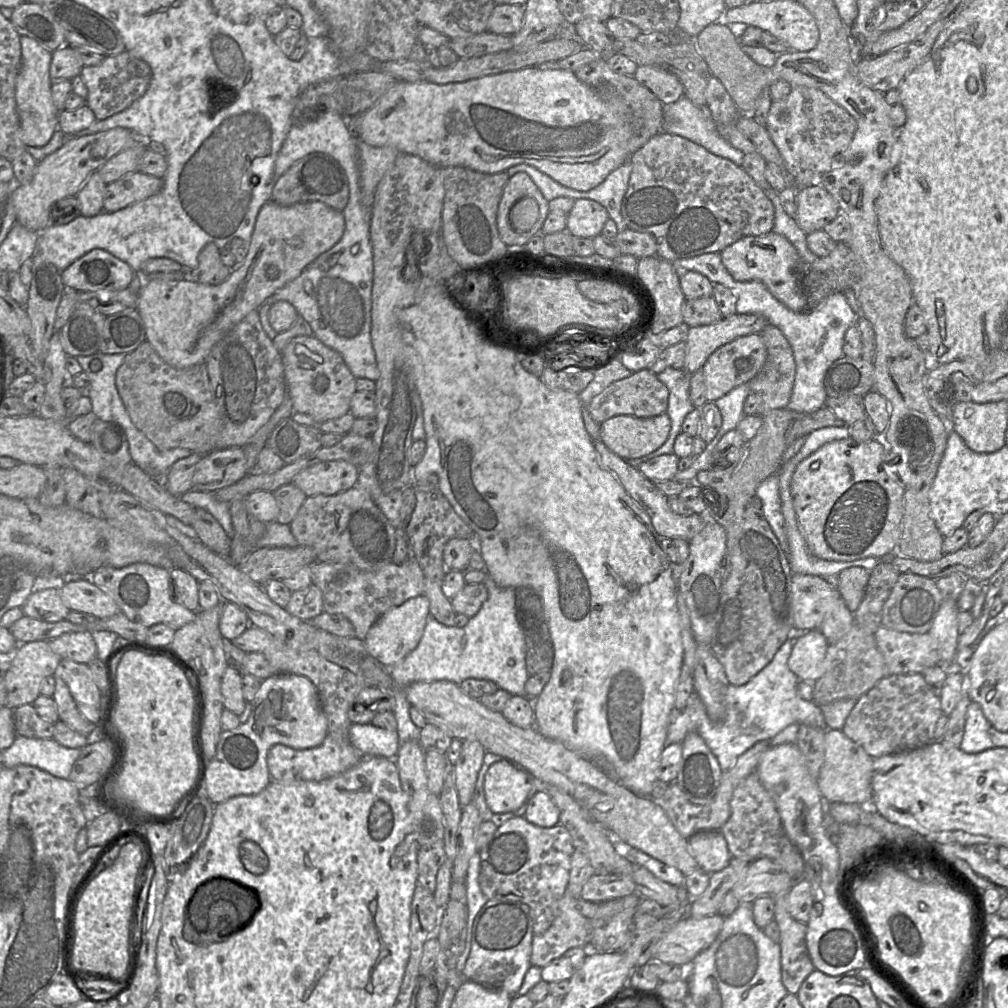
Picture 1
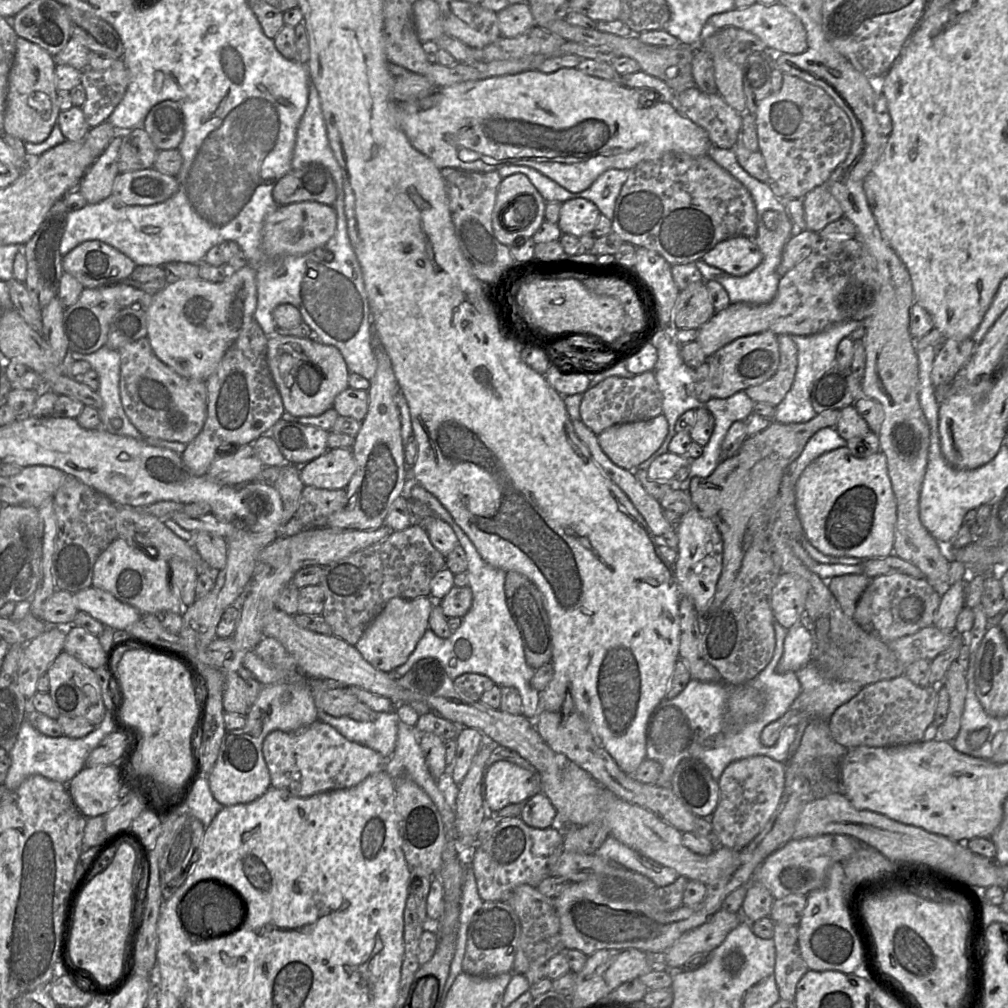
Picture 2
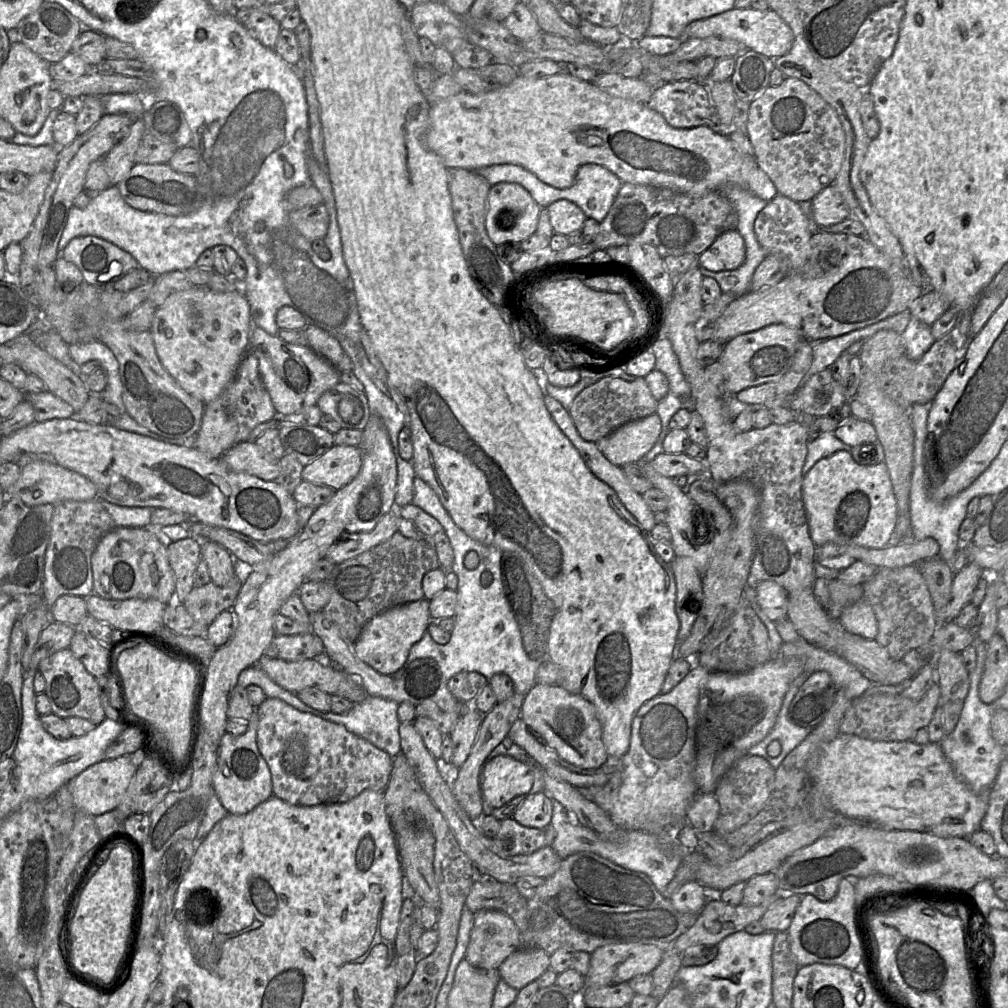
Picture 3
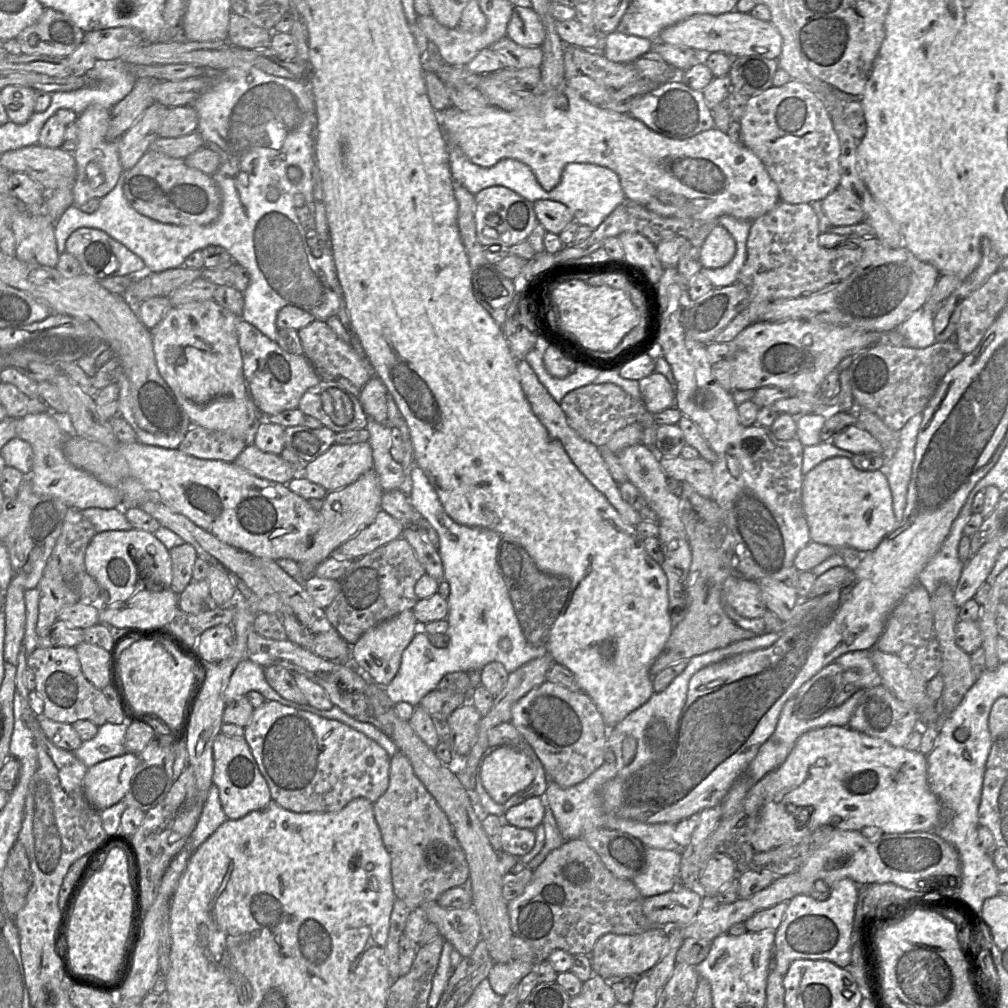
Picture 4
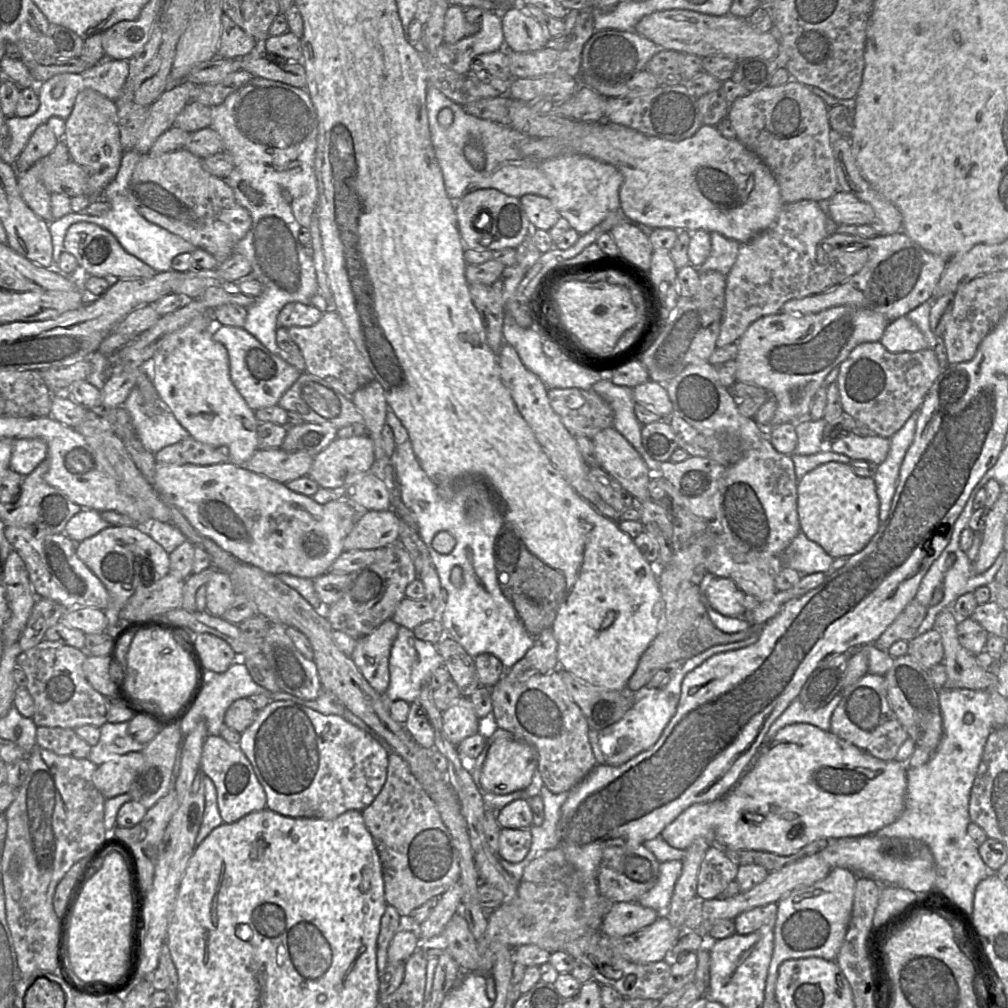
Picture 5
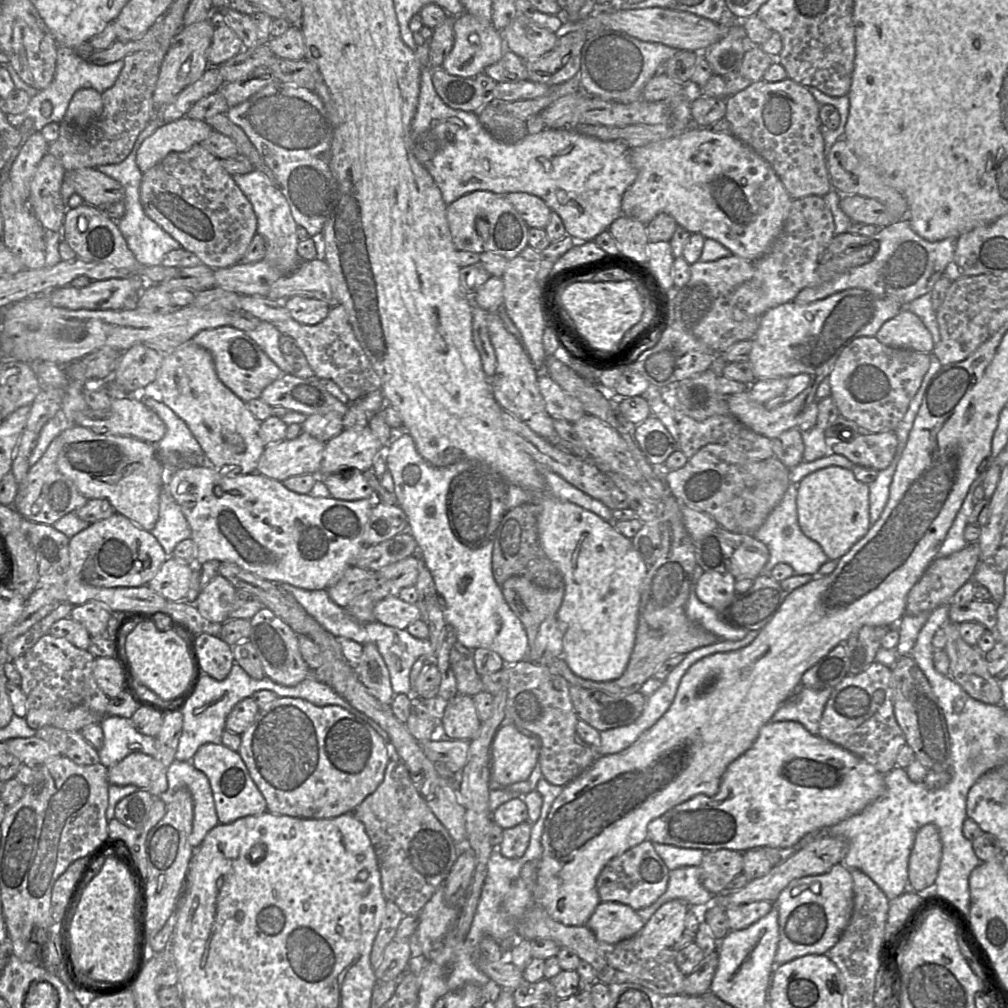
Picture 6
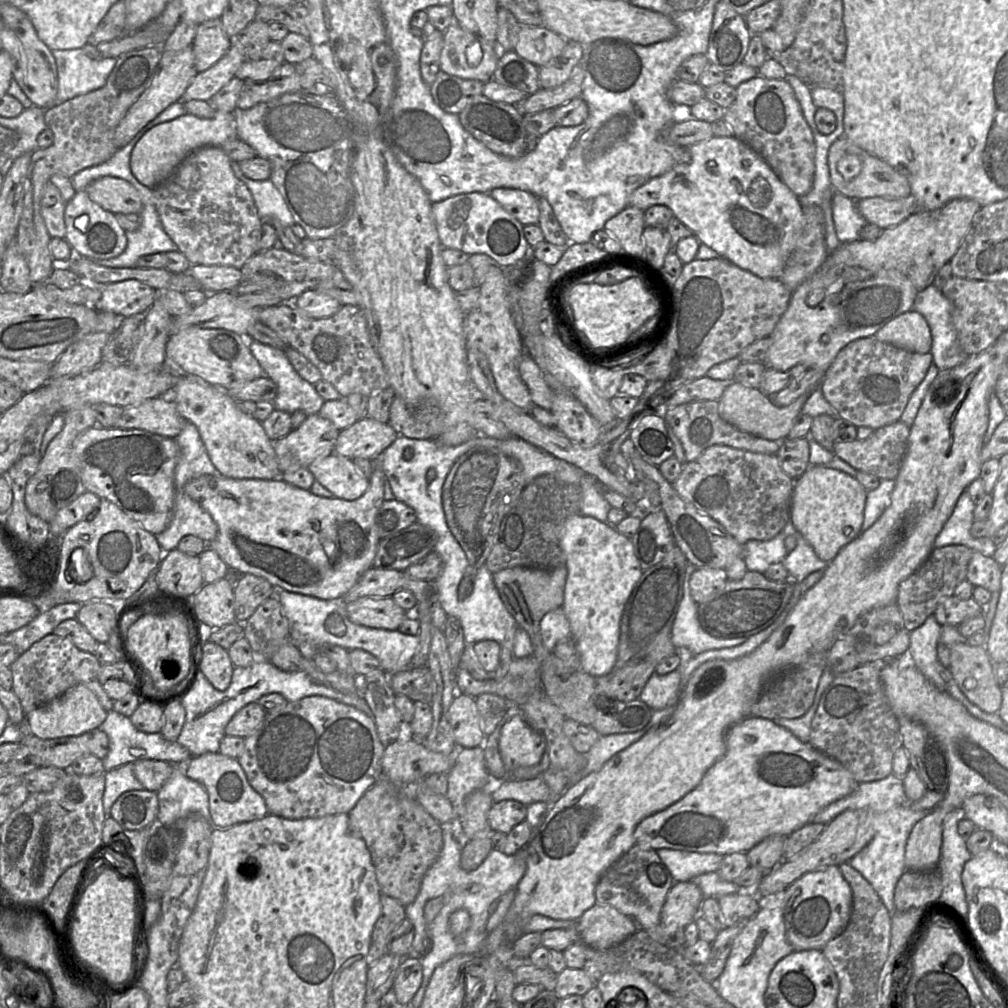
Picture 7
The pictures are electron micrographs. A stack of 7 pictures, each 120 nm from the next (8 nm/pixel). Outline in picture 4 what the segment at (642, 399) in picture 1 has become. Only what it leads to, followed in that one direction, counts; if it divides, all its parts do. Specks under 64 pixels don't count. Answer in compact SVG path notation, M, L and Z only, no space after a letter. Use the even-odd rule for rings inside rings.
M612 383L590 384L577 388L560 402L568 424L586 441L597 447L605 446L618 430L633 423L640 423L647 411L642 400L636 400L619 386Z

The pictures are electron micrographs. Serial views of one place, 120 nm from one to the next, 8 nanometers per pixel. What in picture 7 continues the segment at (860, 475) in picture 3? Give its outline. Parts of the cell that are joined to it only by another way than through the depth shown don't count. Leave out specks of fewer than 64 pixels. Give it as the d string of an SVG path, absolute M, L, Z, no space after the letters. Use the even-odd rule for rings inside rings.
M810 466L794 481L791 499L791 521L798 532L813 547L817 556L829 563L840 550L862 533L867 491L855 479L844 472L824 466Z

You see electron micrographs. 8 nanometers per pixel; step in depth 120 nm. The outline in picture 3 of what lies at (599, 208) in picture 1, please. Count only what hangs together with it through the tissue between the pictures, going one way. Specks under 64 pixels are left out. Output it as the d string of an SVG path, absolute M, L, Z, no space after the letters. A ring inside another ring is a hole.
M560 199L547 207L551 226L556 234L569 235L583 227L587 219L582 209L570 200Z

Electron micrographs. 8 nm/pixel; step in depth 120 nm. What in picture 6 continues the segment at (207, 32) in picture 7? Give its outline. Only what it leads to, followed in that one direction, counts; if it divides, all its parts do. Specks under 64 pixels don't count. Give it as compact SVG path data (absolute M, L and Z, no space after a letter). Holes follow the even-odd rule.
M213 11L209 18L213 26L213 37L207 51L210 66L217 67L245 49L242 40L227 25L220 11Z

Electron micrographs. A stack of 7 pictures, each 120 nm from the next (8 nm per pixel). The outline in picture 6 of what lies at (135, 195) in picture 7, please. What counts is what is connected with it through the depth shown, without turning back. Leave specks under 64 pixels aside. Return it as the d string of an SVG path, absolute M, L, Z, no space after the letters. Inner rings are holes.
M81 168L66 172L65 177L69 178L75 193L87 204L98 207L124 201L123 186L96 168Z

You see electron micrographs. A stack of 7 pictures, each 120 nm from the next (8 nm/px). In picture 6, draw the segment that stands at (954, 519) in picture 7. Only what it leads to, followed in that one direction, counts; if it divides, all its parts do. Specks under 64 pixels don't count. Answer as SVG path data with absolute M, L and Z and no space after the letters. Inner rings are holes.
M986 470L981 472L978 478L971 484L967 496L946 535L937 557L949 556L954 552L964 549L969 544L964 538L964 529L968 525L968 517L971 515L974 508L974 491L978 486L982 485L985 476Z

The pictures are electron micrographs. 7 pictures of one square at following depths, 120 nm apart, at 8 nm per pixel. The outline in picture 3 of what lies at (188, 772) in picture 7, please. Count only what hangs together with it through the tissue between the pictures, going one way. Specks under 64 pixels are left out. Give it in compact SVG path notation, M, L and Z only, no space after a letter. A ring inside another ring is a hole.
M255 708L248 720L247 731L242 735L226 732L218 747L212 787L221 804L230 814L246 814L273 796L271 772L257 746L257 729L258 716Z

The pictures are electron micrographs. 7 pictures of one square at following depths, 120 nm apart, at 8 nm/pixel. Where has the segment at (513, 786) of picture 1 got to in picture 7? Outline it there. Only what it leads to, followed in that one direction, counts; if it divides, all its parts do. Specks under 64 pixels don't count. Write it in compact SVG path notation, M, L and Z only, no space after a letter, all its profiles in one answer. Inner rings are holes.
M515 716L502 726L499 752L508 771L537 765L545 749L545 737L523 717Z

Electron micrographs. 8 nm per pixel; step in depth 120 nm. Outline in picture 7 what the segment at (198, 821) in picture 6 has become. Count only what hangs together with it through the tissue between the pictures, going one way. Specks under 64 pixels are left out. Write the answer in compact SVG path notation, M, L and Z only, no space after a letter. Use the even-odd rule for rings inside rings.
M175 765L174 771L167 782L157 792L158 814L156 823L170 825L189 815L200 815L210 820L209 798L205 788L184 774L184 765Z

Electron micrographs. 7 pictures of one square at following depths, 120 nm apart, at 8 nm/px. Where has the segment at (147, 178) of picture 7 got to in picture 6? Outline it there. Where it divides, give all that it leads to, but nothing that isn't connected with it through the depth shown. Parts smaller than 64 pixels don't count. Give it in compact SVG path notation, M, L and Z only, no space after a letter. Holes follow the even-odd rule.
M186 116L164 124L139 147L136 163L142 173L159 163L172 152L183 152L205 140L213 128L203 120Z

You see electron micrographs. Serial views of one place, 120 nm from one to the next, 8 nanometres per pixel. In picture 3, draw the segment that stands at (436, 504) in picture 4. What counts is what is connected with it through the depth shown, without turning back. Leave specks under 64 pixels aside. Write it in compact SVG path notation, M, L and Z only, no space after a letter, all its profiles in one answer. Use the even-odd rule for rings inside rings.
M421 478L414 479L414 496L412 503L437 519L443 526L454 551L454 560L450 571L458 577L457 606L454 616L454 628L446 645L436 643L428 631L418 641L409 657L409 665L413 659L433 659L445 680L449 680L460 672L478 672L489 679L497 673L508 675L514 690L526 696L534 687L536 672L543 661L530 659L522 645L520 630L509 606L501 581L502 551L495 546L484 545L461 530L444 508L434 490ZM470 551L477 553L479 564L469 570L464 565L464 558Z

